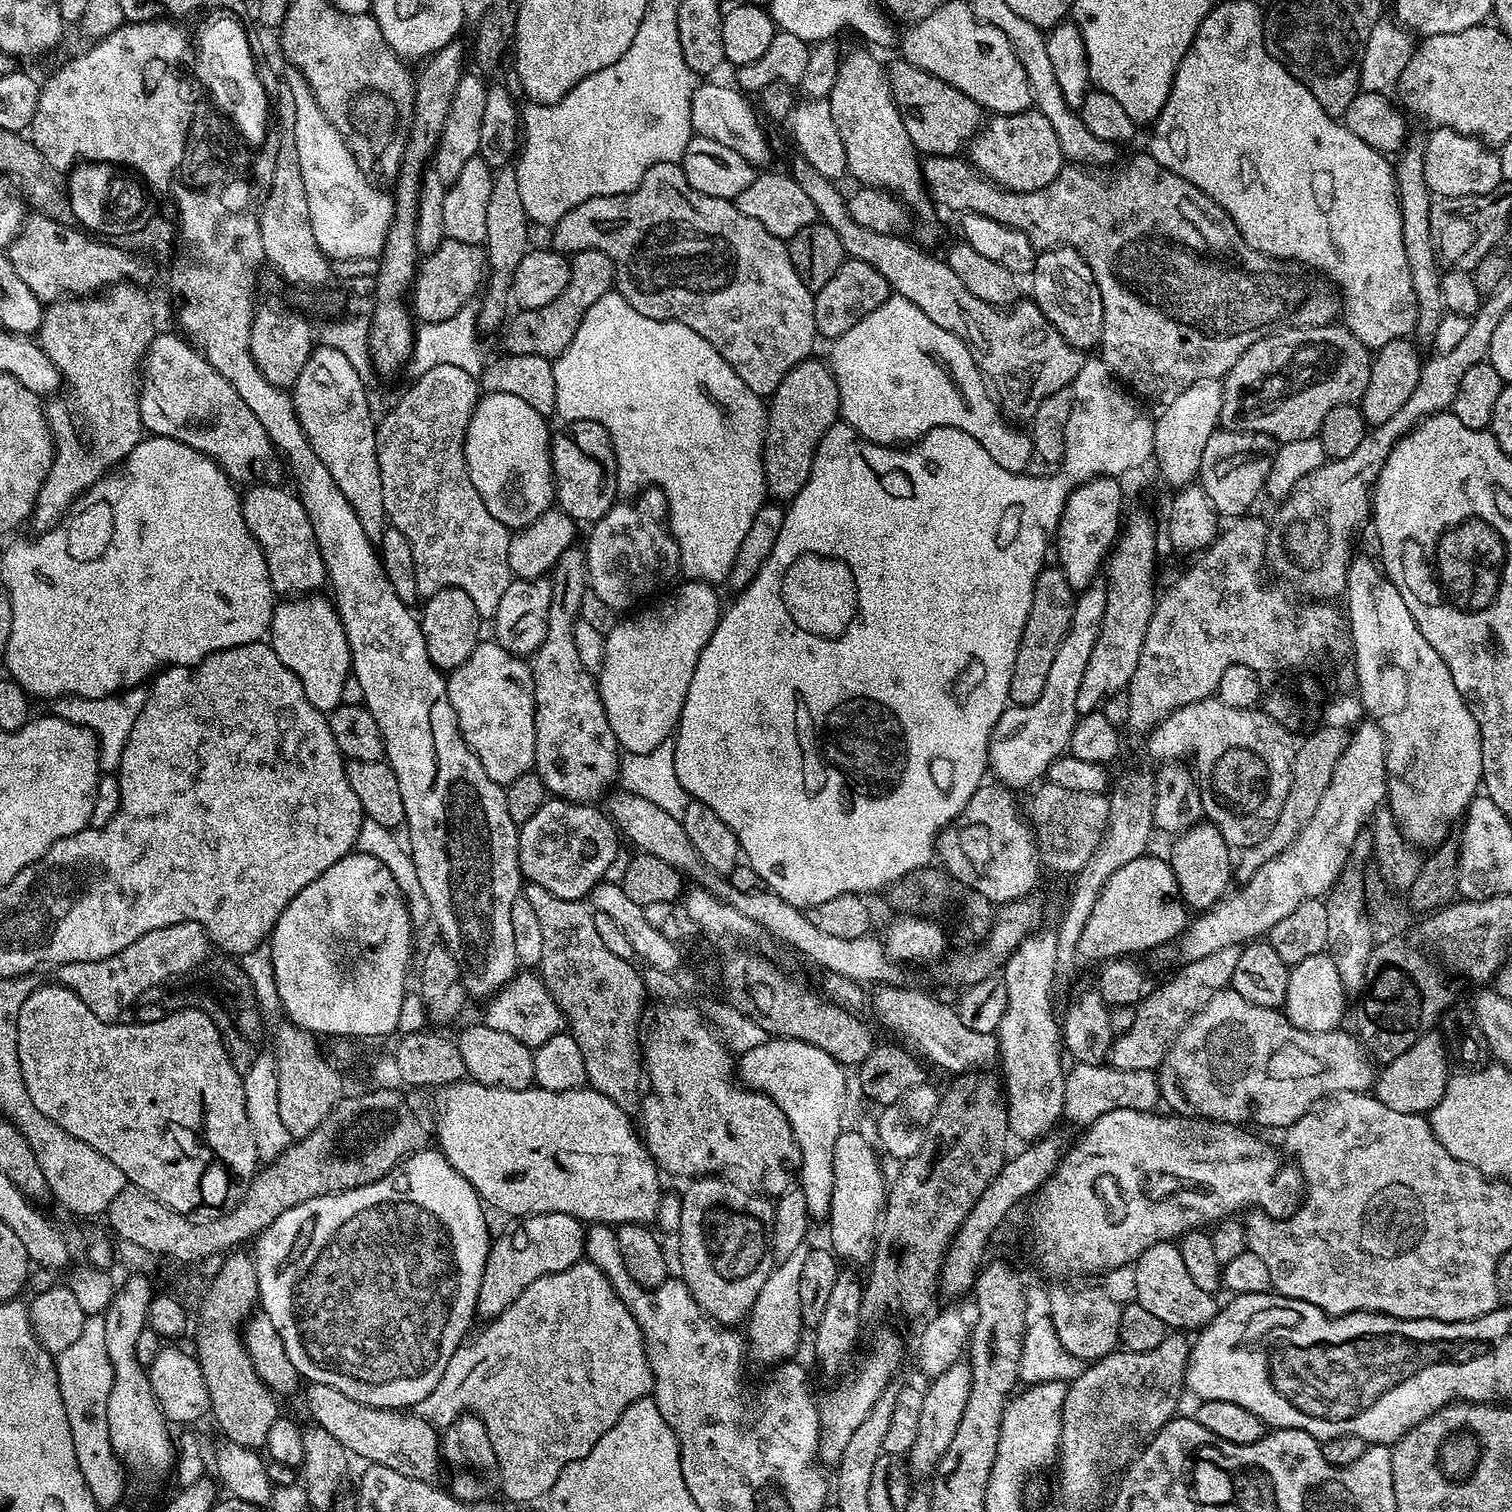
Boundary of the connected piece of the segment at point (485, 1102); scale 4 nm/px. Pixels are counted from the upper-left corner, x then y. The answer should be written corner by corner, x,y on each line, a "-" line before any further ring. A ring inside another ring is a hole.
465,1078
459,1084
441,1088
436,1096
434,1140
444,1156
474,1186
489,1209
505,1212
505,1217
537,1216
547,1212
570,1214
581,1222
594,1224
651,1225
662,1197
661,1169
628,1121
629,1113
606,1098
606,1094
583,1086
551,1092
537,1086
526,1090
506,1090
478,1084

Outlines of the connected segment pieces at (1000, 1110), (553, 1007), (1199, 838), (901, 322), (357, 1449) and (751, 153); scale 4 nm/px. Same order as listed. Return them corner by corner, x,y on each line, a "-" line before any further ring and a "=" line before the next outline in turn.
977,1070
967,1074
960,1074
955,1077
956,1080
948,1089
943,1089
940,1097
940,1105
934,1110
934,1118
930,1122
930,1126
926,1130
926,1138
922,1150
918,1150
918,1154
914,1154
914,1158
903,1161
899,1165
900,1173
896,1176
896,1181
891,1181
890,1187
886,1192
886,1207
882,1213
882,1219
878,1229
878,1235
874,1245
874,1255
870,1261
868,1272
868,1284
863,1285
864,1290
864,1311
863,1315
868,1316
884,1316
887,1312
905,1312
908,1316
920,1316
932,1304
932,1299
937,1299
938,1285
940,1283
940,1271
942,1270
942,1262
944,1256
948,1252
949,1246
952,1244
956,1231
962,1226
962,1222
966,1222
966,1214
970,1214
970,1210
974,1210
974,1204
978,1202
978,1198
982,1194
982,1190
986,1190
986,1186
1004,1169
1006,1163
1006,1155
1004,1156
1004,1143
1010,1140
1008,1130
1008,1113
1005,1105
1002,1103
1002,1088
992,1076
984,1070
=
528,970
512,977
506,987
501,988
487,1001
487,1004
486,1014
482,1016
483,1021
492,1029
510,1034
533,1050
544,1044
546,1040
550,1040
552,1036
561,1033
566,1024
560,1007
554,1002
543,980
539,975
=
1207,822
1193,824
1173,840
1168,861
1179,886
1180,897
1191,911
1204,911
1229,891
1228,886
1234,876
1234,860
1232,856
1230,858
1232,850
1217,828
=
895,294
889,295
878,310
870,310
870,314
854,322
846,334
831,341
830,348
832,377
836,379
840,395
839,419
870,442
908,446
935,428
957,428
978,441
982,450
986,450
1002,470
1023,473
1027,469
1024,467
1034,460
1031,435
1027,431
1019,432
1016,429
1019,427
1006,419
995,395
989,391
988,381
974,362
972,349
950,330
934,326
934,322
930,322
914,302
=
309,1383
307,1387
303,1389
304,1404
312,1415
311,1421
315,1427
326,1430
326,1434
338,1438
351,1455
357,1455
368,1464
387,1466
415,1480
430,1482
436,1478
442,1466
440,1436
427,1420
397,1409
367,1407
334,1390
334,1386
=
697,83
696,93
692,96
693,133
702,138
714,138
714,142
722,142
722,146
730,146
730,150
742,154
742,158
749,160
753,166
764,166
760,164
771,158
772,148
764,137
764,128
760,125
761,117
753,101
751,104
748,101
751,99
741,89
728,84

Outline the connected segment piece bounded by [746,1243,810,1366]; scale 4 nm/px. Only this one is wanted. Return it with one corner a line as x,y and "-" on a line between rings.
807,1243
798,1246
790,1258
779,1261
773,1267
770,1278
766,1278
762,1290
752,1307
752,1315
746,1321
746,1344
764,1364
779,1366
791,1361
800,1344
800,1328
805,1327
805,1322
800,1316
798,1306
798,1282
802,1279
802,1266
806,1262
806,1254
810,1251

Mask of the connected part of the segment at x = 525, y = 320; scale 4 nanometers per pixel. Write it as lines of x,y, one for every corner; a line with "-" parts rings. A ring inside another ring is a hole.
582,250
571,257
572,273
570,282
566,282
566,290
554,298
554,302
546,302
546,306
525,308
517,311
516,317
507,321
504,332
503,351
509,356
514,354
534,354
550,361
563,354
566,346
574,342
574,334
578,334
578,326
582,318
586,318
586,310
598,302
608,292
613,291
616,279
616,266
612,259
602,250

